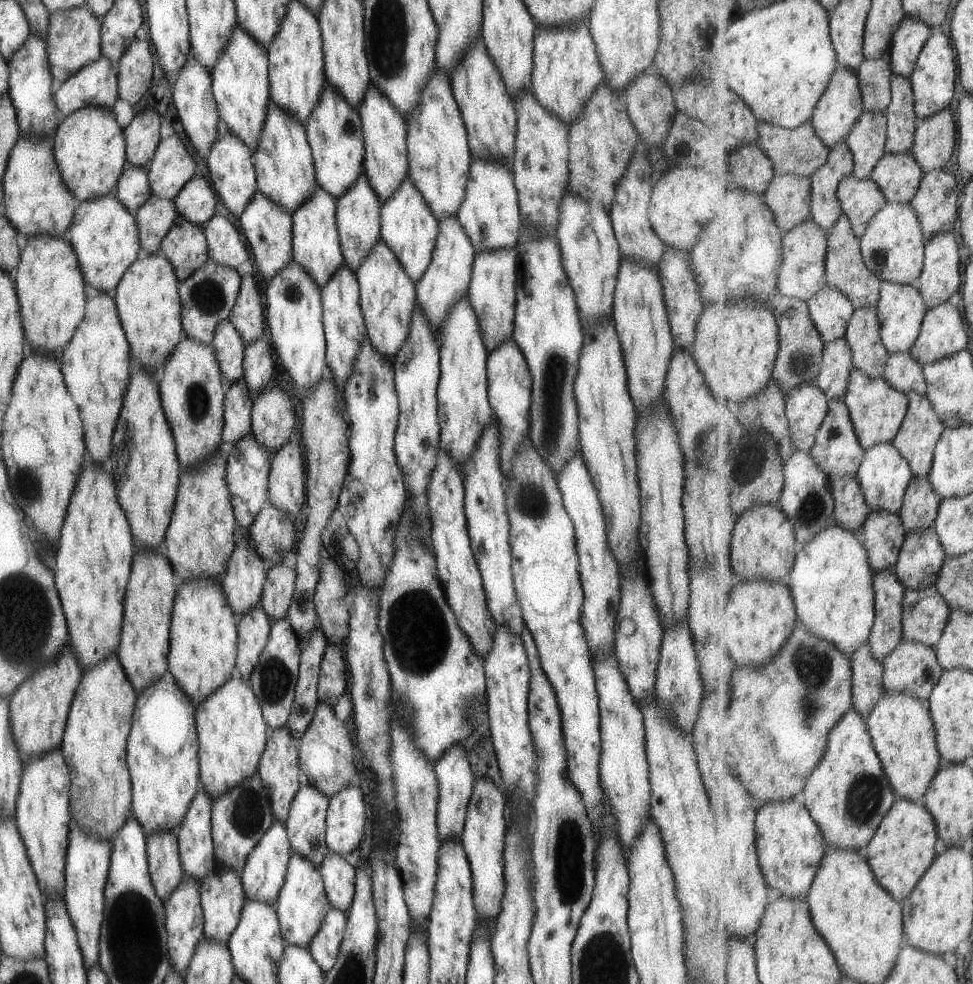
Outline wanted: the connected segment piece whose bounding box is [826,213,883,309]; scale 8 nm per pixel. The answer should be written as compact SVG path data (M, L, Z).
M845 213L842 214L838 224L834 226L828 236L826 273L828 286L843 291L843 294L846 294L854 303L855 309L877 308L883 280L873 274L870 267L866 265L860 238L854 233L850 218Z

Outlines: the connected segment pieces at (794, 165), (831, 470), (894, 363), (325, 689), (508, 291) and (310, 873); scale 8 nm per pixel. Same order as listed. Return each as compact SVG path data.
M812 121L798 129L784 129L769 123L760 123L761 138L758 146L774 162L777 176L797 175L800 177L812 177L819 169L822 169L830 156L830 148L816 133Z
M844 400L829 401L829 406L830 413L822 424L822 428L819 429L817 442L810 452L811 456L831 481L843 477L855 477L862 465L863 457L866 456L866 450L859 442L849 407Z
M909 353L890 354L886 364L885 380L899 392L917 393L928 396L928 386L924 377L924 368Z
M327 642L322 654L316 686L319 702L332 707L339 696L347 690L348 682L345 667L340 645Z
M515 249L474 254L466 298L473 309L483 346L488 354L511 337L514 321L515 281L518 258Z
M291 851L283 886L281 886L279 894L277 894L274 904L280 935L285 944L307 949L322 923L324 914L330 908L318 868L313 866L306 858Z

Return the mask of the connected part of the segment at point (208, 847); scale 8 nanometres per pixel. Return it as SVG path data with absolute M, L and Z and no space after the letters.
M199 790L192 798L183 820L174 830L182 871L193 881L201 882L215 868L210 833L211 803L208 794Z

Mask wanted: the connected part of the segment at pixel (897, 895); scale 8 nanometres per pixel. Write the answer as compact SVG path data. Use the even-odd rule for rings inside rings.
M898 798L886 820L878 828L873 840L866 846L866 861L881 886L901 904L914 893L919 881L934 865L937 856L938 826L933 815L921 803Z

